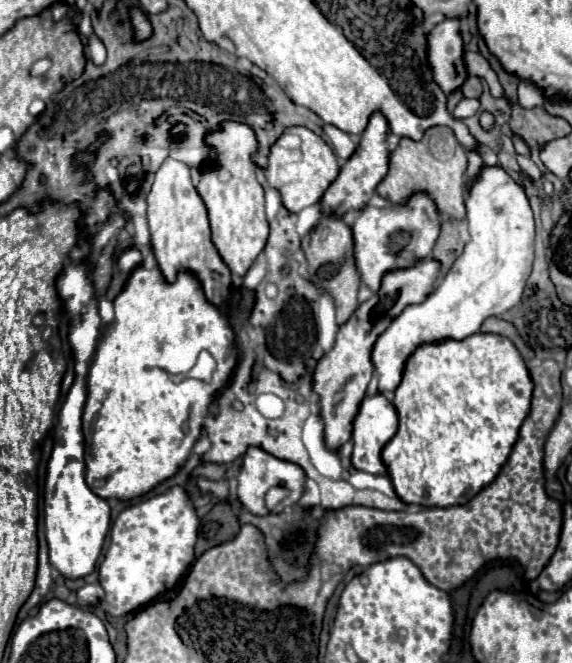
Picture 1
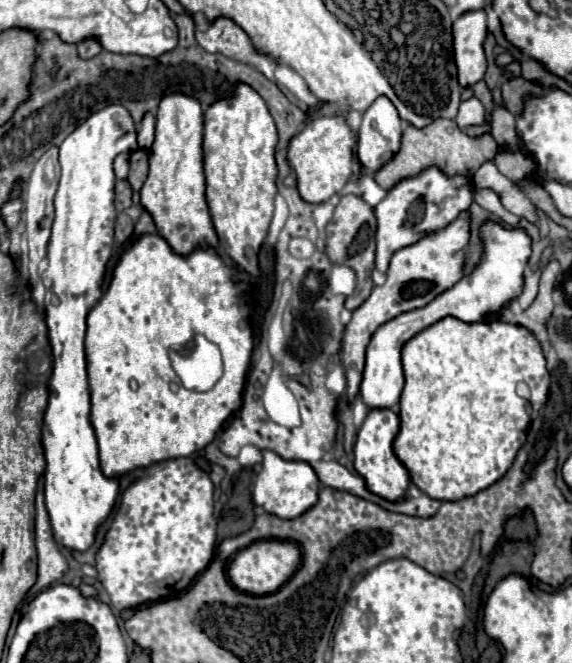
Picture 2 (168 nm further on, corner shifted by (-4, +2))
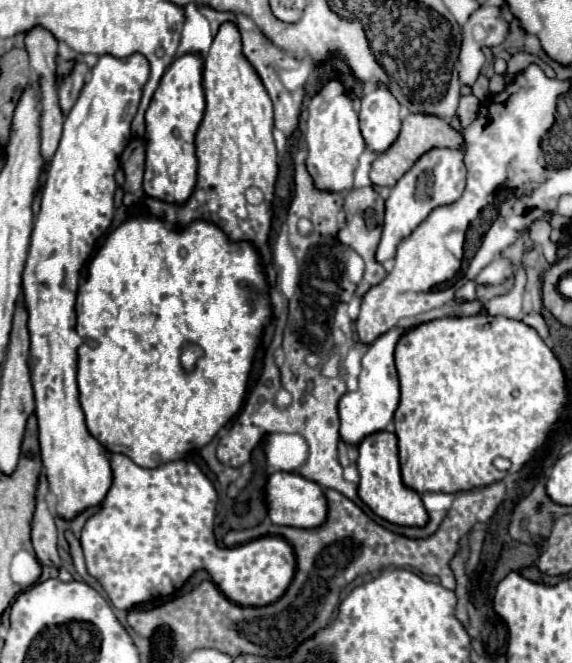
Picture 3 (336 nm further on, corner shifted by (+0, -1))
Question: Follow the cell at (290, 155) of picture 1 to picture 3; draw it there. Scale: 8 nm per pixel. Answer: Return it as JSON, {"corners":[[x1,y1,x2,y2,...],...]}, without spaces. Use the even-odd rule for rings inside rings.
{"corners":[[339,75,331,77,309,103,307,119,307,169,317,185,317,189,345,193,353,189,353,171,359,163,359,155,365,151,365,139,359,129,359,115,353,109,353,99,347,97,345,85]]}

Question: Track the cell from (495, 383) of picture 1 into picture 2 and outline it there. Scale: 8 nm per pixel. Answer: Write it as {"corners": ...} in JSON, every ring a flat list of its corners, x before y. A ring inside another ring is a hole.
{"corners":[[443,318,437,324,425,328,423,332,419,332,417,336,413,336,405,346,403,346,403,372,405,372,405,388,401,392,401,410,399,410,399,418,401,418,401,430,393,442,393,450,395,456,399,458,399,462,407,468,411,482,425,492,429,498,433,500,441,500,441,502,457,502,461,498,473,496,481,490,485,490,487,486,491,486,493,482,497,482,513,464,519,448,527,442,527,430,531,424,531,404,533,400,545,400,547,392,549,392,549,372,545,368,545,358,541,352,539,342,535,340,535,336,523,328,523,326,513,326,513,324,505,324,501,320,491,320,491,322,477,322,477,324,465,324,457,318],[519,382,527,382,529,386,529,396,523,398,517,394,517,384]]}

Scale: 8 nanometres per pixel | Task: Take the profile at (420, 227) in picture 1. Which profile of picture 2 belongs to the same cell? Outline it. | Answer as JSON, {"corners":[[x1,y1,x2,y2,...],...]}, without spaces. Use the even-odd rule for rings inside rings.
{"corners":[[427,168,419,176,401,180,387,192,387,198,373,208,377,218,375,268,379,272,387,272,387,264,397,250,417,244,427,234,443,230,461,212,465,212,471,202,473,202,473,180,469,176,447,178,439,168]]}

